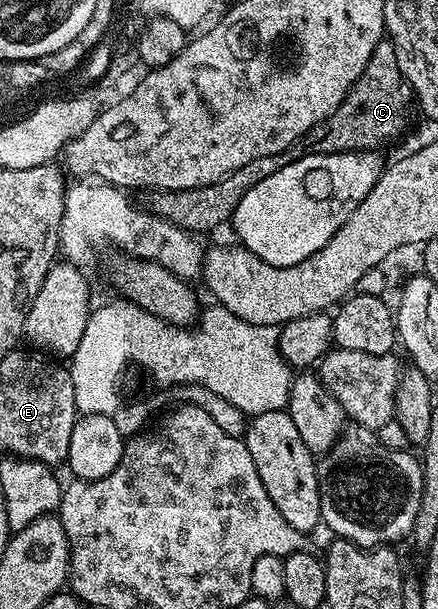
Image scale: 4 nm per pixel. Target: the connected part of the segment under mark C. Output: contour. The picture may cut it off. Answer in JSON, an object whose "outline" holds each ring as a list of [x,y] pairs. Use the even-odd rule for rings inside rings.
{"outline":[[[389,40],[381,41],[377,48],[373,48],[373,56],[369,56],[369,64],[365,64],[365,72],[353,84],[353,88],[345,96],[342,104],[326,118],[319,122],[309,133],[305,135],[306,153],[309,154],[344,154],[354,150],[378,151],[379,146],[399,138],[411,126],[411,117],[417,114],[417,103],[411,86],[401,76],[401,68],[397,68],[397,56],[395,45]]]}

